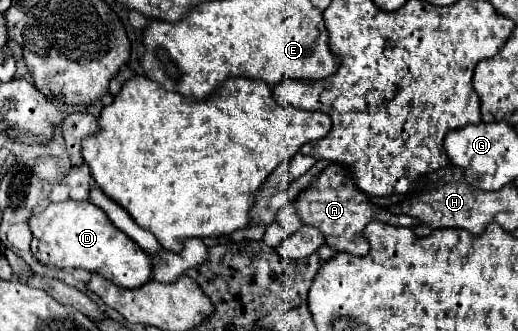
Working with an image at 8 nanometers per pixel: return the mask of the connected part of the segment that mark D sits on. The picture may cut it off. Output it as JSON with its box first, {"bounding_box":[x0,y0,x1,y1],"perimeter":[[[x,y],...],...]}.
{"bounding_box":[29,199,151,289],"perimeter":[[[69,199],[63,203],[49,203],[43,211],[29,219],[29,227],[33,233],[31,253],[43,265],[57,269],[85,269],[109,279],[123,289],[139,289],[151,281],[151,257],[123,231],[119,231],[91,201]]]}

